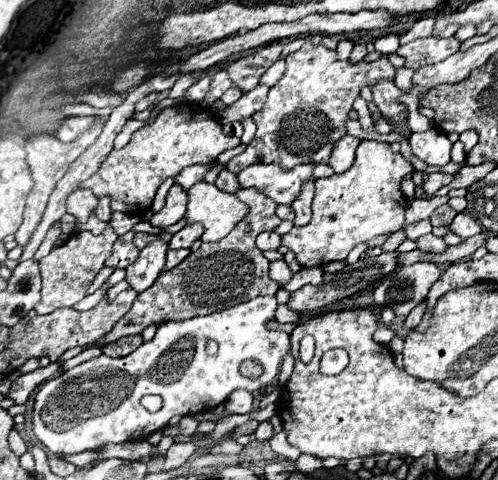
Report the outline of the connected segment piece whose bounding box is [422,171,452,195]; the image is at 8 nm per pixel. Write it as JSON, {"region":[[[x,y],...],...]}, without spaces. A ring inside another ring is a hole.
{"region":[[[436,171],[436,173],[430,173],[430,175],[428,175],[428,179],[424,181],[422,189],[424,189],[428,195],[434,195],[434,193],[436,193],[440,187],[448,185],[450,181],[452,181],[452,175],[446,175],[446,173]]]}

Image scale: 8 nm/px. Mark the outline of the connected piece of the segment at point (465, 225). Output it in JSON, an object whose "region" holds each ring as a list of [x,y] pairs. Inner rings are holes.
{"region":[[[458,213],[458,215],[454,217],[454,221],[450,223],[450,227],[452,227],[452,231],[454,231],[456,235],[460,235],[462,239],[468,239],[468,237],[474,237],[474,235],[482,233],[480,223],[476,223],[476,219],[472,219],[468,213]]]}

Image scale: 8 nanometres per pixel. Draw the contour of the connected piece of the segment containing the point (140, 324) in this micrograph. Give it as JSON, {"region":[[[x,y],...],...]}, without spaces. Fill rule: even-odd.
{"region":[[[240,187],[234,195],[248,205],[248,213],[230,231],[230,235],[216,243],[202,243],[202,247],[190,253],[178,267],[162,273],[152,287],[138,293],[132,309],[112,327],[112,331],[88,343],[88,347],[104,347],[122,337],[140,335],[150,325],[210,315],[214,311],[244,303],[258,295],[274,295],[280,289],[280,285],[268,277],[270,261],[256,247],[256,237],[262,231],[274,231],[282,223],[282,219],[276,215],[278,205],[274,199],[268,199],[262,191],[256,191],[252,187]]]}

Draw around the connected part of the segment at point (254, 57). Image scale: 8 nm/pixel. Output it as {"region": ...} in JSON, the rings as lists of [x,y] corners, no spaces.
{"region":[[[272,43],[272,45],[266,45],[266,47],[260,47],[258,51],[246,55],[246,57],[240,57],[236,61],[232,61],[226,71],[230,75],[230,79],[234,81],[236,87],[240,87],[244,93],[254,89],[258,83],[260,83],[260,77],[262,73],[280,57],[282,53],[282,43]]]}

